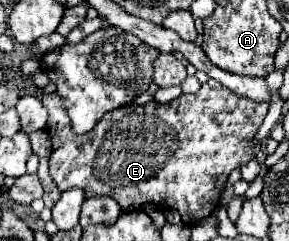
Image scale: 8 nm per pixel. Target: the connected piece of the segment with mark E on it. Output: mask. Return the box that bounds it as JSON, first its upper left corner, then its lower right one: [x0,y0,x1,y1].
[39,83,269,225]

